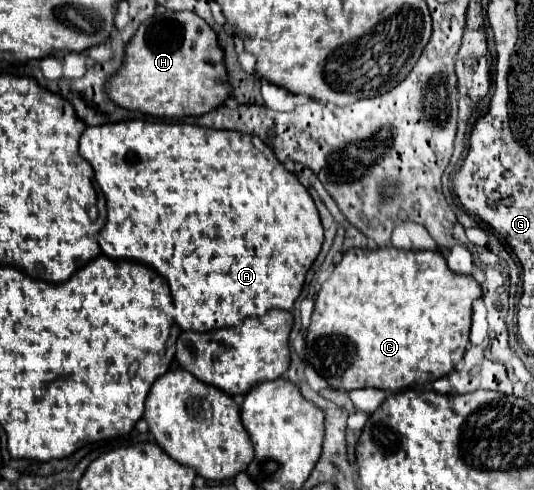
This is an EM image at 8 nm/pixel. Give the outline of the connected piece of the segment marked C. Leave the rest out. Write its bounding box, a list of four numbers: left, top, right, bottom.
[306,249,480,391]

